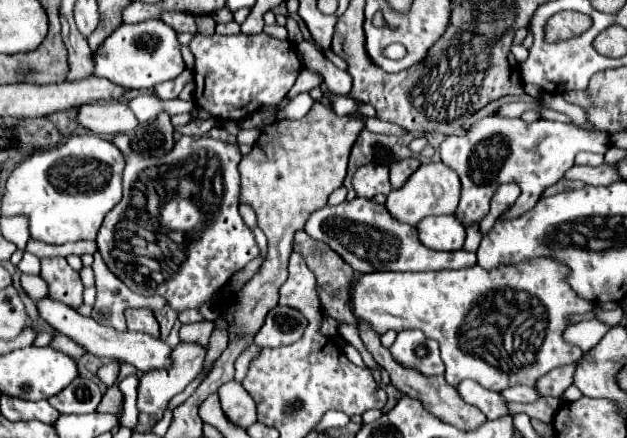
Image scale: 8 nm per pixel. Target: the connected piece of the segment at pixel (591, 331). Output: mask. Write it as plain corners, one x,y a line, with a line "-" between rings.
593,321
577,323
577,325
569,325
569,329
565,331
565,339
569,343
577,345
583,353
587,353
603,339
603,335
607,331
609,331
609,327
593,327

